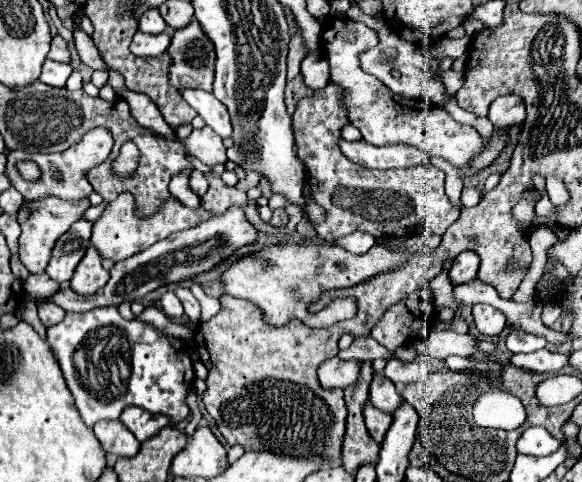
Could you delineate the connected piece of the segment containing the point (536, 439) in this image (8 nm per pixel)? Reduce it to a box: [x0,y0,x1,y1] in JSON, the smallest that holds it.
[516,427,562,457]

